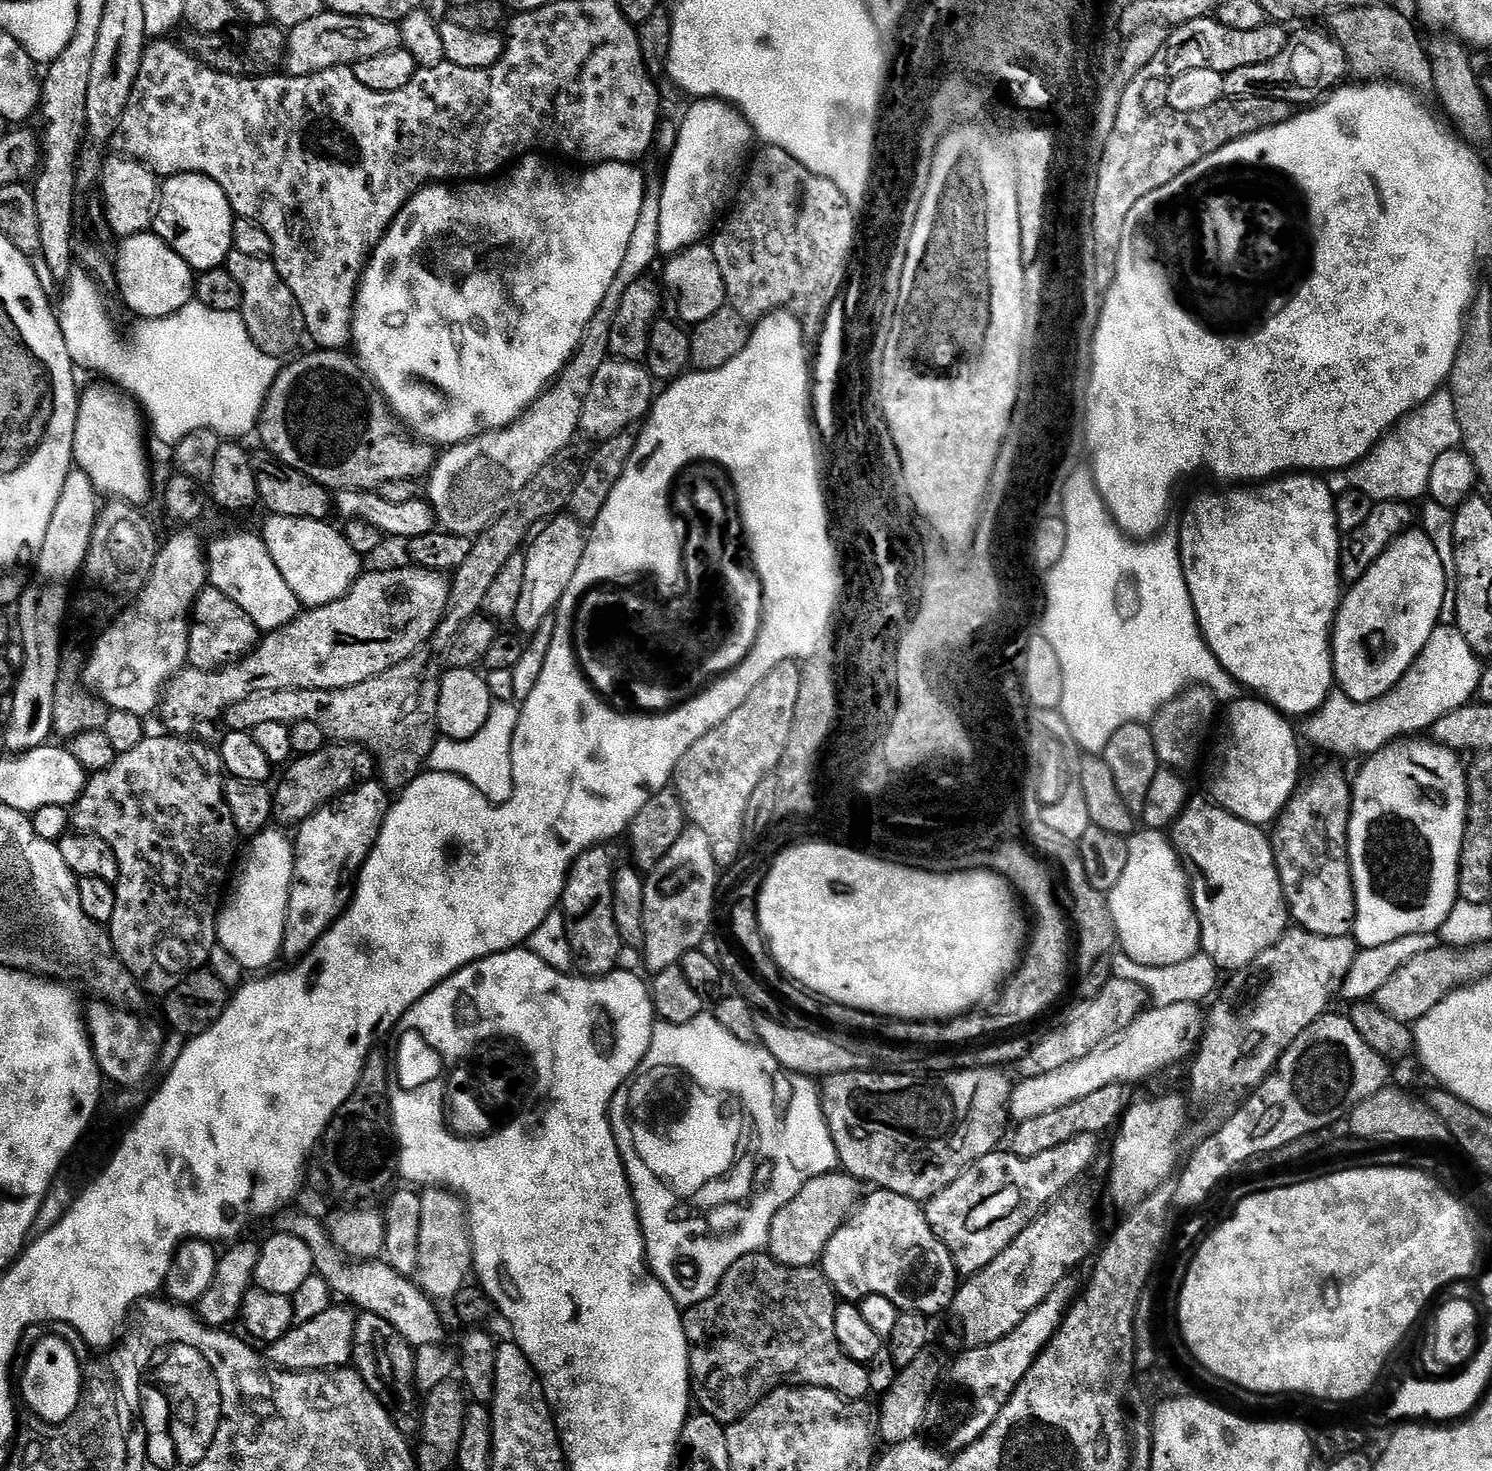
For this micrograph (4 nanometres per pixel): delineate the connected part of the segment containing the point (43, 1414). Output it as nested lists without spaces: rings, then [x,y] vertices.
[[[50,1336],[38,1343],[28,1358],[28,1369],[20,1384],[20,1396],[24,1404],[48,1426],[58,1425],[68,1419],[80,1402],[84,1385],[84,1372],[71,1344],[60,1336]]]

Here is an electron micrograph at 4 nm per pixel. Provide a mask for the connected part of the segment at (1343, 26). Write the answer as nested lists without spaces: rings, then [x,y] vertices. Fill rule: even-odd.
[[[1382,2],[1373,8],[1337,11],[1331,20],[1331,31],[1344,48],[1351,71],[1360,75],[1357,77],[1376,78],[1379,72],[1397,72],[1400,75],[1397,77],[1403,78],[1409,85],[1432,84],[1432,61],[1416,37],[1417,25],[1412,25],[1398,9],[1387,8],[1387,3]]]

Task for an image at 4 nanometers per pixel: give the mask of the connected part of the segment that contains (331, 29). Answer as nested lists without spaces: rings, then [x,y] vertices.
[[[328,10],[289,29],[284,52],[284,62],[285,65],[288,64],[286,70],[289,75],[309,76],[339,65],[355,65],[370,57],[395,51],[401,43],[402,32],[399,27],[383,28],[383,23],[376,20],[365,32],[360,30],[356,34],[352,28],[338,28],[337,23],[341,23],[341,20],[339,15]]]

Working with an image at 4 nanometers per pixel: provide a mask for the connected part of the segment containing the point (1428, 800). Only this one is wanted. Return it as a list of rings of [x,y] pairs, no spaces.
[[[1404,738],[1399,742],[1384,745],[1377,752],[1371,753],[1363,761],[1368,767],[1366,774],[1368,778],[1372,776],[1370,772],[1374,768],[1378,768],[1380,772],[1388,774],[1388,768],[1384,766],[1392,766],[1392,768],[1402,768],[1402,772],[1414,772],[1414,780],[1382,780],[1376,786],[1374,796],[1368,796],[1368,800],[1364,802],[1364,806],[1360,808],[1350,808],[1346,816],[1348,826],[1348,842],[1346,845],[1349,853],[1353,852],[1356,857],[1352,860],[1352,876],[1350,872],[1350,883],[1353,893],[1356,897],[1356,919],[1354,921],[1354,940],[1361,949],[1377,948],[1380,944],[1386,942],[1394,942],[1398,938],[1406,938],[1407,936],[1423,936],[1432,934],[1443,929],[1444,923],[1448,921],[1448,915],[1452,913],[1452,907],[1458,902],[1458,893],[1460,890],[1460,855],[1464,853],[1464,830],[1468,826],[1468,778],[1466,775],[1465,765],[1460,765],[1461,757],[1453,752],[1451,748],[1443,748],[1441,744],[1429,742],[1424,738]]]

